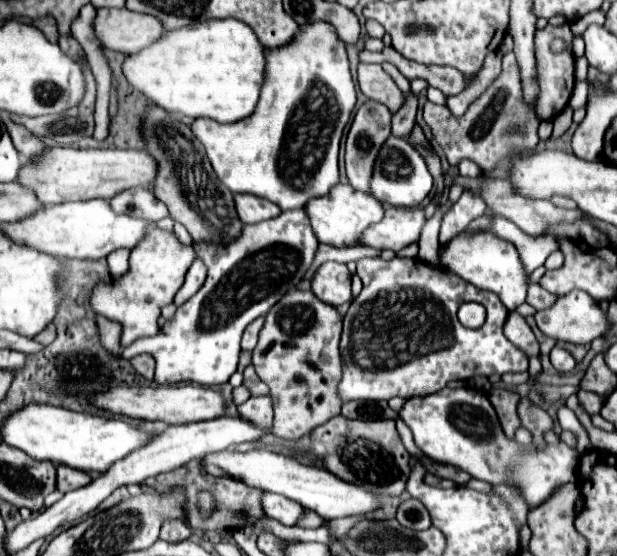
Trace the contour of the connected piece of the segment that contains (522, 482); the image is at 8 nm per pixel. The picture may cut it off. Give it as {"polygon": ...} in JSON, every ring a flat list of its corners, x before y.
{"polygon":[[442,388,430,396,406,400,398,414,412,430,416,446,430,460,438,464,452,464,454,468,468,472,472,478,494,486,506,484,524,498,528,508,544,504,564,484,576,482,580,454,574,448,562,440,538,448,534,444,524,446,514,438,508,438,498,422,494,406,482,390]]}

